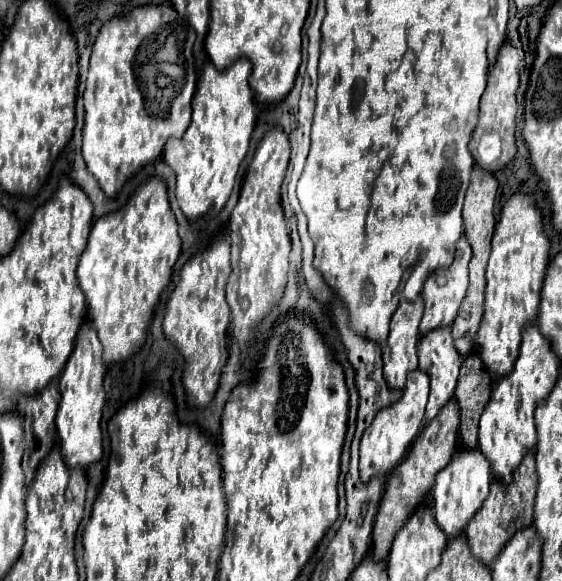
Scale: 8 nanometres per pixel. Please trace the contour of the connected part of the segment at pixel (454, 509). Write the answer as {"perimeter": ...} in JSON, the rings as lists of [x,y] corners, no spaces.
{"perimeter":[[[462,448],[458,450],[448,466],[444,470],[438,472],[434,488],[432,488],[432,498],[434,498],[434,516],[438,526],[444,530],[444,534],[448,538],[460,536],[468,524],[468,520],[472,518],[472,514],[482,506],[482,502],[488,496],[488,486],[492,482],[492,470],[488,466],[488,460],[484,458],[484,454],[480,454],[480,450],[468,450]]]}

